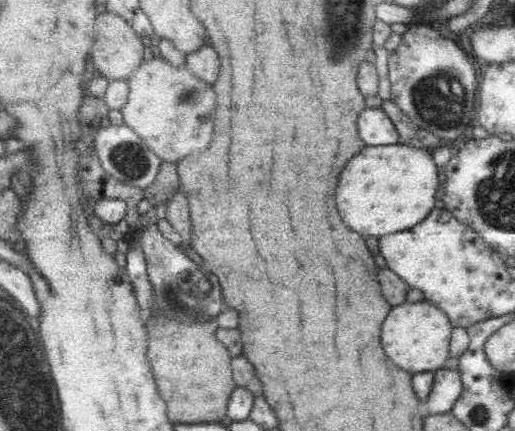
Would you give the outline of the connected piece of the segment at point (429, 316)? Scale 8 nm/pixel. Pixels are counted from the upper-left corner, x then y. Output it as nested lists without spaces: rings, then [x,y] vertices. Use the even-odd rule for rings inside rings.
[[[404,302],[398,307],[392,307],[388,317],[382,323],[382,349],[386,357],[398,365],[404,371],[411,374],[418,372],[433,372],[441,367],[445,359],[448,359],[448,347],[452,326],[446,314],[430,302]]]

